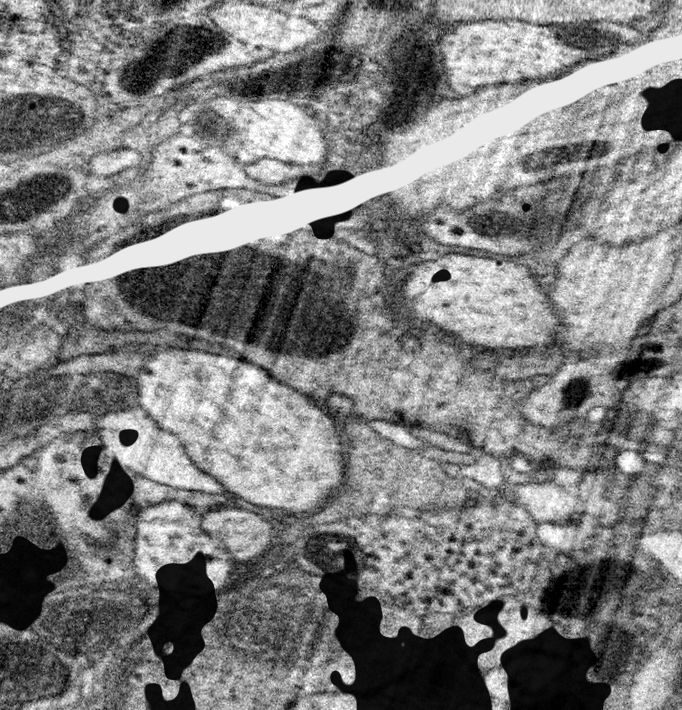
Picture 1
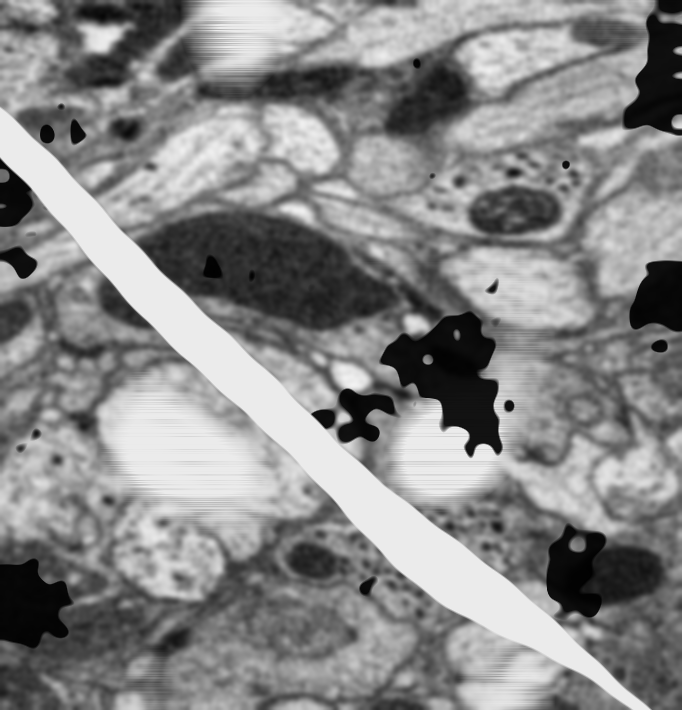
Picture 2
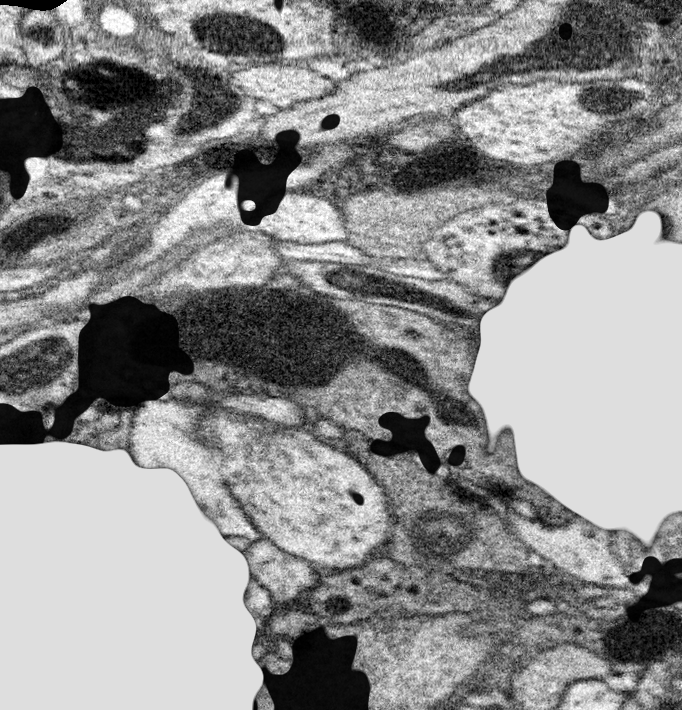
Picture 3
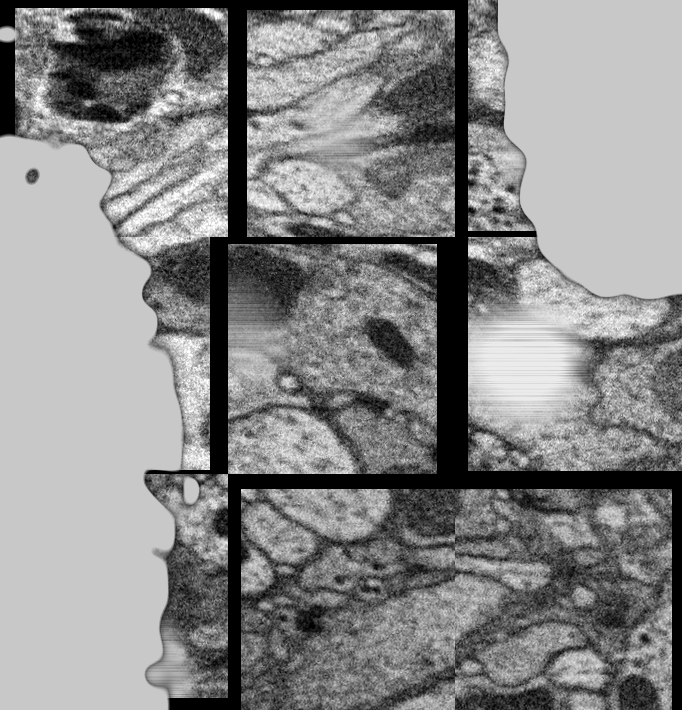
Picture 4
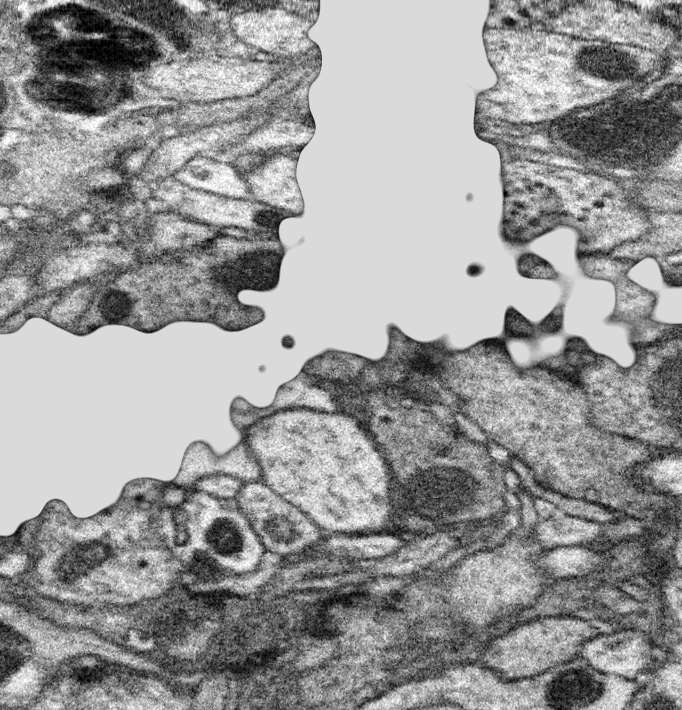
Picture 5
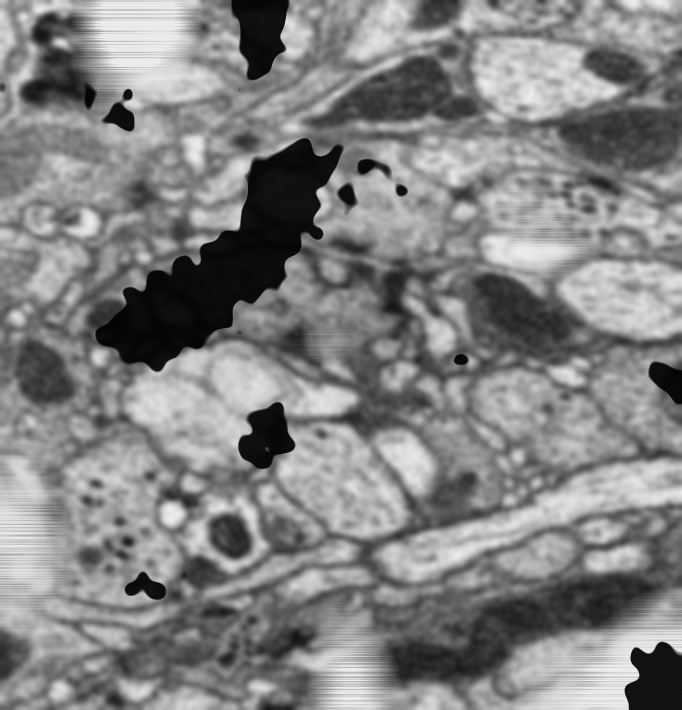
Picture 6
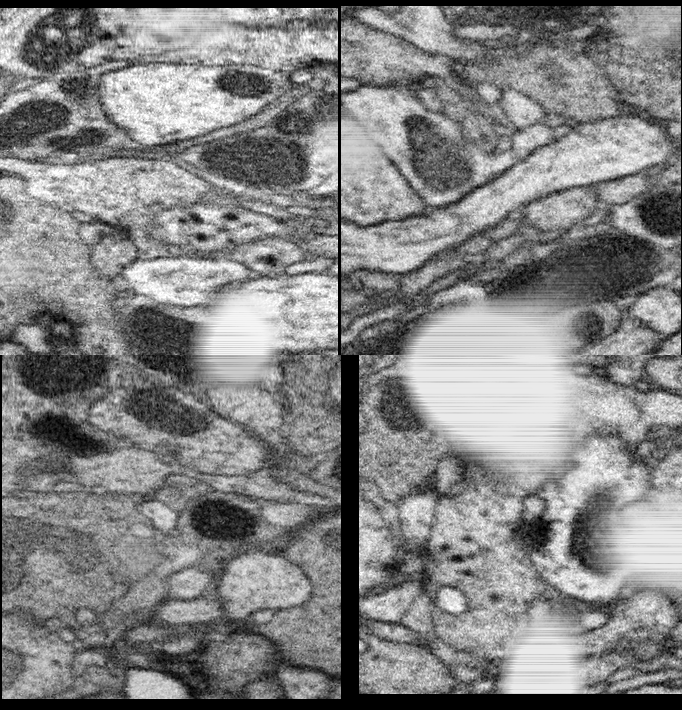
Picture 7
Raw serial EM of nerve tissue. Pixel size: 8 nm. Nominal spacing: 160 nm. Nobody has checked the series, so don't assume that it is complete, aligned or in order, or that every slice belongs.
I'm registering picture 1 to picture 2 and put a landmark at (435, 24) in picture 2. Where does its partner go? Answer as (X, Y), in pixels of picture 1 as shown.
(419, 20)

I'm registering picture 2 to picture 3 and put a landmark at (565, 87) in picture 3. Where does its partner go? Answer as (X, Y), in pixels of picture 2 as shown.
(565, 22)

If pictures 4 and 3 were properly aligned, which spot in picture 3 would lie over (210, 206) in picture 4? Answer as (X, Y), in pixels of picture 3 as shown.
(213, 250)

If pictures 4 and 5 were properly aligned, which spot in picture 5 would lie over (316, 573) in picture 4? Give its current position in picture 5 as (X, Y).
(302, 558)

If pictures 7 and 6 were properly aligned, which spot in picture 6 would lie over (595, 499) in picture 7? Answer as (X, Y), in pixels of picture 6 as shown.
(239, 480)

